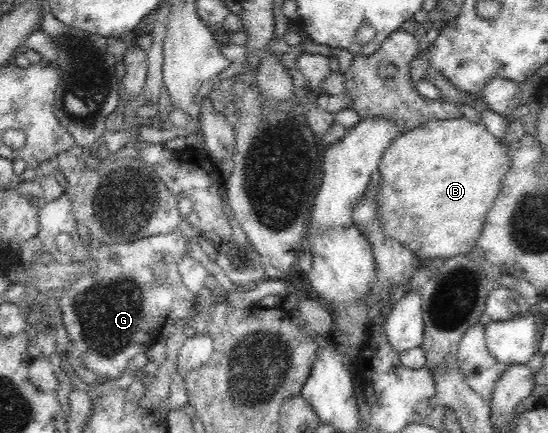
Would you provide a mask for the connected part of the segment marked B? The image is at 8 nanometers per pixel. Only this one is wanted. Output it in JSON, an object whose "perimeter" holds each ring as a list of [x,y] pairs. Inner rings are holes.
{"perimeter":[[[460,116],[454,119],[434,120],[424,123],[416,129],[407,132],[402,132],[396,139],[390,143],[379,165],[380,172],[380,190],[377,194],[377,203],[379,203],[381,219],[383,220],[384,232],[391,238],[396,239],[399,243],[416,252],[416,256],[420,258],[423,263],[431,261],[436,257],[450,259],[456,257],[460,253],[468,253],[478,243],[478,239],[483,233],[484,221],[486,221],[487,214],[490,212],[494,201],[498,198],[502,189],[502,179],[512,165],[512,155],[508,150],[509,145],[502,142],[502,139],[494,136],[486,128],[484,121],[474,122],[465,116]]]}

